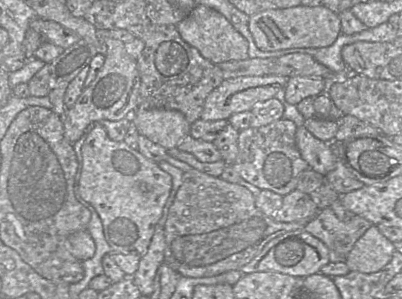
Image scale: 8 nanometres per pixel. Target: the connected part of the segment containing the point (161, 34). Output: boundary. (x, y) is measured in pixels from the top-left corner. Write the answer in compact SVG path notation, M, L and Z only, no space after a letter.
M135 25L128 31L144 42L144 49L136 59L141 78L137 109L176 110L183 113L190 124L198 120L206 98L224 81L219 66L186 43L174 25Z

